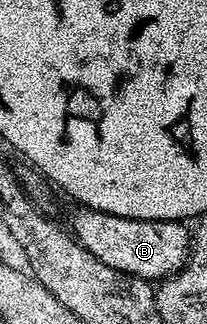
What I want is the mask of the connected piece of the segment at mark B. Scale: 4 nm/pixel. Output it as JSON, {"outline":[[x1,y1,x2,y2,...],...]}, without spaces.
{"outline":[[83,206,75,209,72,228,75,239,98,262,106,262,128,276,140,276,149,282,160,282,176,275,190,255,190,232,179,220,135,220,125,216,111,216]]}

